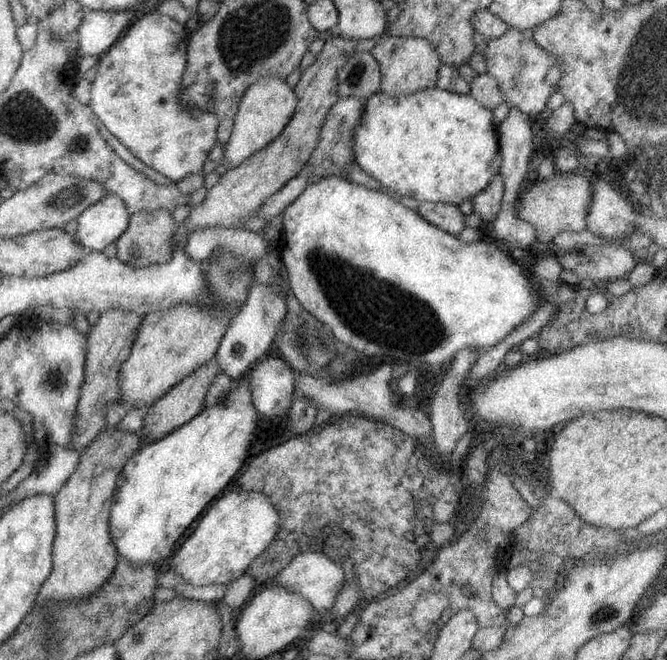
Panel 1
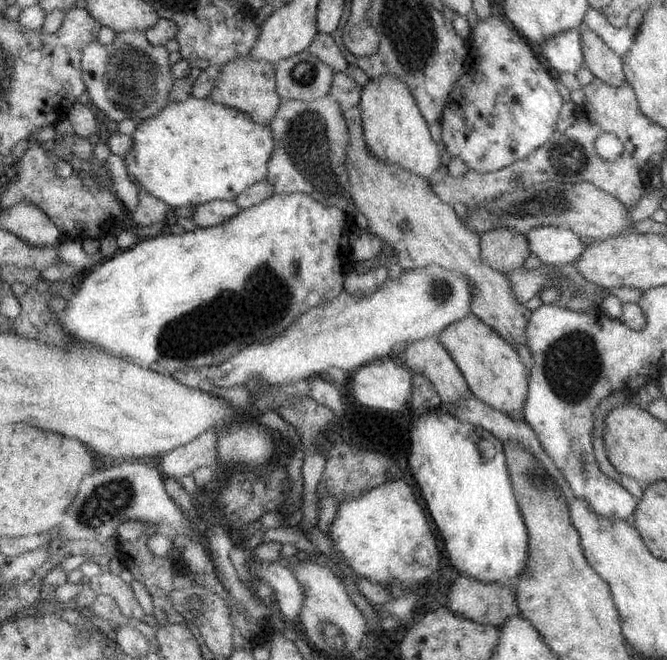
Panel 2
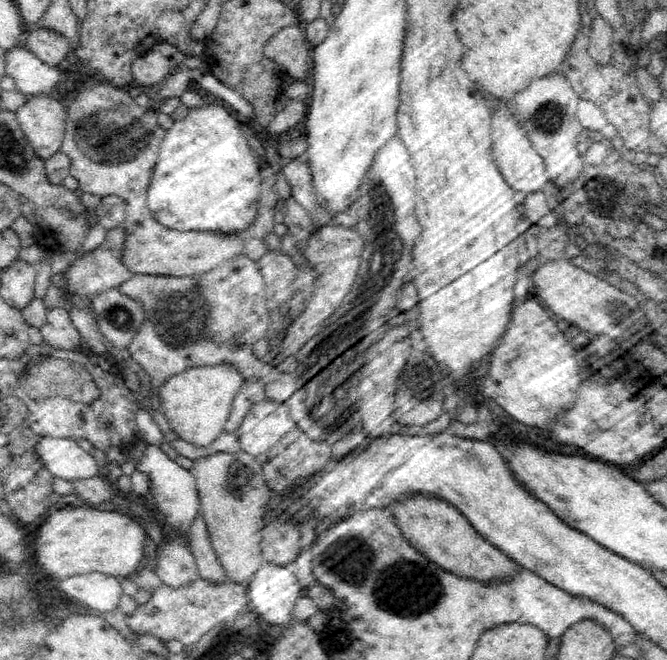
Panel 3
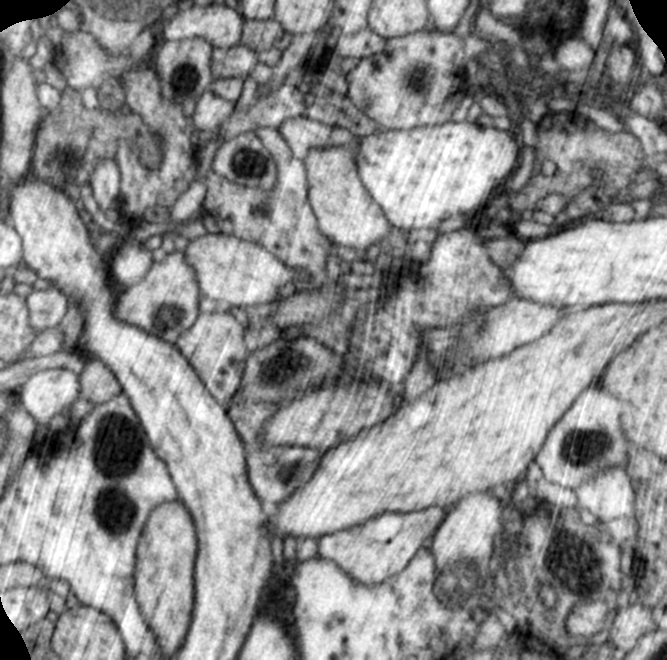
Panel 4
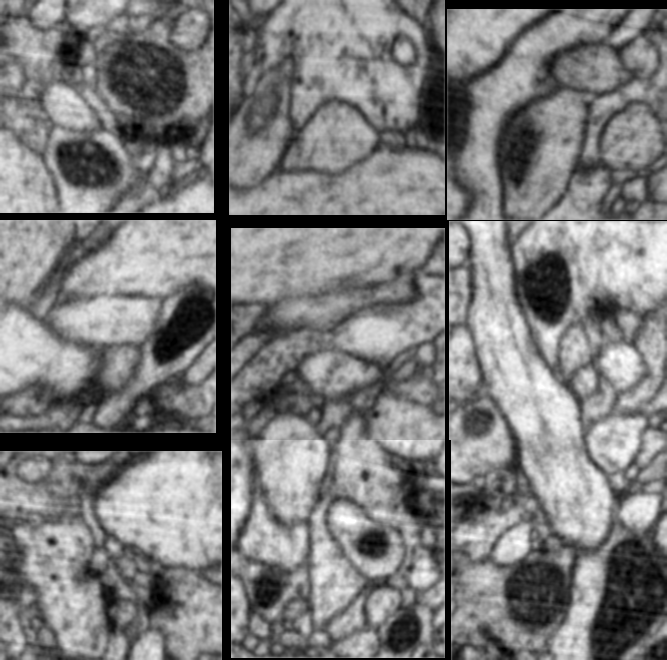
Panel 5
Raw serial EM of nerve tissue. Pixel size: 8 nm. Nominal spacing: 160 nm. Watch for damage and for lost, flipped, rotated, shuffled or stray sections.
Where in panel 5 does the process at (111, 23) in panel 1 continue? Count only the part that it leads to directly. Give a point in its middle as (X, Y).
(639, 509)

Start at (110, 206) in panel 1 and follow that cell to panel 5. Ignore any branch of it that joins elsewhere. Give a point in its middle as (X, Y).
(621, 365)

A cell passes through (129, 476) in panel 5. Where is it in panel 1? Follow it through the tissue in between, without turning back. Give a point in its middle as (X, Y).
(438, 148)

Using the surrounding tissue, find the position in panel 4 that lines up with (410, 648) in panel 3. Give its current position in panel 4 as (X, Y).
(59, 536)

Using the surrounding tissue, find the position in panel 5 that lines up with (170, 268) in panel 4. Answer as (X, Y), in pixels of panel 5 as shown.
(475, 459)

